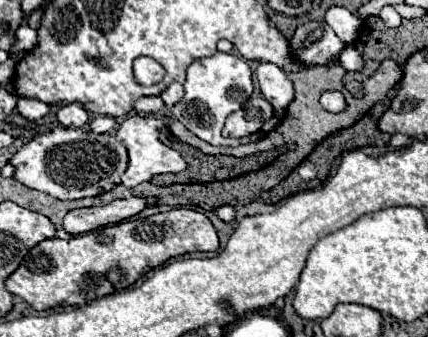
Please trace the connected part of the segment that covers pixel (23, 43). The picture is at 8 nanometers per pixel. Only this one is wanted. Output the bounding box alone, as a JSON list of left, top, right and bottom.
[17,23,37,51]

